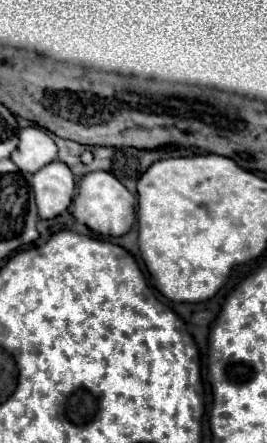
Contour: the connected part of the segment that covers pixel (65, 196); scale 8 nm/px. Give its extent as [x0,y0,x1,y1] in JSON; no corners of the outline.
[31,161,75,219]

